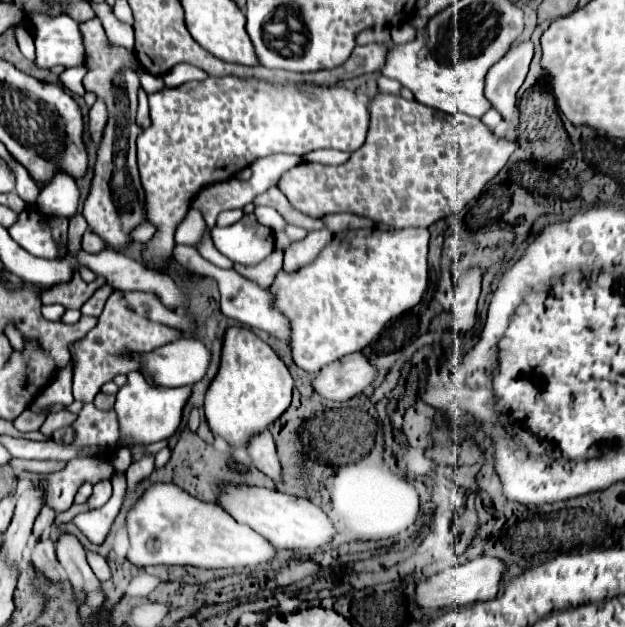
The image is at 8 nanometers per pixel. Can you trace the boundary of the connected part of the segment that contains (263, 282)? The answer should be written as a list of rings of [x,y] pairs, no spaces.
[[[274,250],[272,256],[268,256],[268,260],[262,260],[258,266],[240,266],[240,264],[234,264],[234,270],[238,274],[242,274],[244,278],[256,282],[258,286],[270,286],[274,282],[274,276],[278,274],[278,270],[282,268],[282,250]]]

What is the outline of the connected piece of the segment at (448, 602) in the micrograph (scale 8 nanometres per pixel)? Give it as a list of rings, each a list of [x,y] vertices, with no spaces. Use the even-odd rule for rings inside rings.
[[[482,556],[478,560],[466,562],[462,566],[452,566],[448,570],[442,570],[434,576],[430,576],[422,586],[416,588],[416,604],[422,608],[446,608],[446,606],[466,606],[472,602],[484,602],[492,600],[498,594],[498,580],[502,576],[504,564],[498,558]]]

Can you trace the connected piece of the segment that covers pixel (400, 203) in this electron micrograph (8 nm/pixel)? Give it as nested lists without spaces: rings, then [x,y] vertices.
[[[378,92],[368,102],[368,112],[370,126],[366,142],[362,148],[352,152],[344,164],[324,166],[300,162],[278,180],[276,186],[294,208],[312,218],[320,218],[332,212],[352,212],[370,218],[374,224],[386,224],[394,228],[428,228],[436,220],[460,212],[470,200],[474,200],[486,182],[490,182],[502,170],[516,148],[514,142],[498,138],[494,132],[490,132],[490,128],[478,118],[464,114],[450,116],[416,100],[404,100],[398,94]]]

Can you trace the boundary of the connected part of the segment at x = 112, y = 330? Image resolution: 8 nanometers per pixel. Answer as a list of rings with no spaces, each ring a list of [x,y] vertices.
[[[114,290],[114,294],[108,298],[104,312],[98,316],[98,324],[80,340],[70,346],[70,352],[74,356],[74,396],[80,402],[92,402],[94,396],[100,392],[100,386],[106,382],[112,382],[118,374],[128,374],[132,370],[138,370],[140,364],[136,360],[130,360],[128,352],[150,352],[154,348],[160,348],[162,344],[168,344],[172,340],[178,340],[180,334],[174,328],[156,324],[148,320],[144,314],[130,312],[122,304],[122,292]]]

